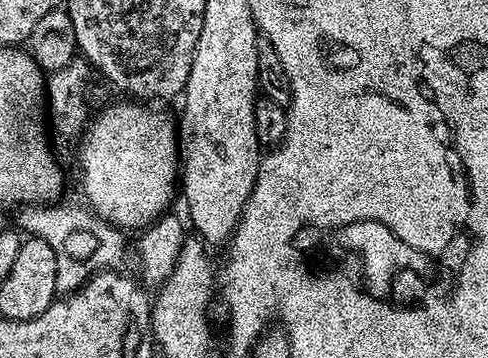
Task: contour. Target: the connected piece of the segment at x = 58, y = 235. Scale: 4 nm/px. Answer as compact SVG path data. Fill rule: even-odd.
M53 201L48 205L29 205L18 217L16 226L30 236L47 241L55 253L55 285L58 292L72 293L81 290L83 284L92 279L98 271L120 268L129 251L126 232L100 219L93 208L84 202L61 203Z

